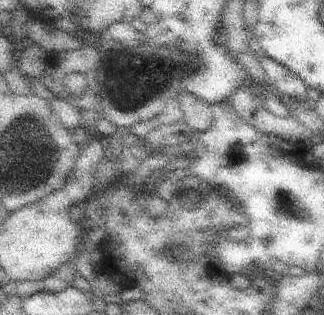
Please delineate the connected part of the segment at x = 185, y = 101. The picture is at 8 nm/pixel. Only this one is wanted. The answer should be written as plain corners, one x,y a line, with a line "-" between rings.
187,89
181,91
177,101
183,110
184,122
191,127
196,136
205,133
213,125
213,113
211,113
207,101
203,101
201,97
198,98

